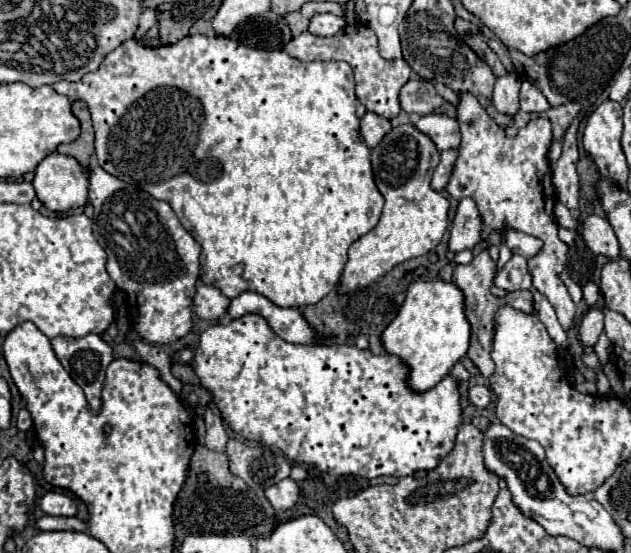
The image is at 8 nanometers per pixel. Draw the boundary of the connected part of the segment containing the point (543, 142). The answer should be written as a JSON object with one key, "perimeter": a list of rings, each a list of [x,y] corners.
{"perimeter":[[[465,91],[461,93],[457,103],[457,123],[461,127],[459,157],[453,165],[445,191],[453,199],[471,197],[477,203],[485,227],[511,227],[543,241],[541,251],[527,261],[529,273],[533,279],[533,287],[549,299],[549,303],[557,311],[559,323],[567,331],[573,325],[575,303],[571,301],[567,287],[559,277],[559,273],[567,269],[569,249],[557,235],[559,225],[553,213],[557,195],[551,181],[549,165],[549,147],[553,141],[549,119],[533,119],[523,129],[519,129],[513,139],[509,139],[505,135],[505,129],[489,117],[479,99]]]}

